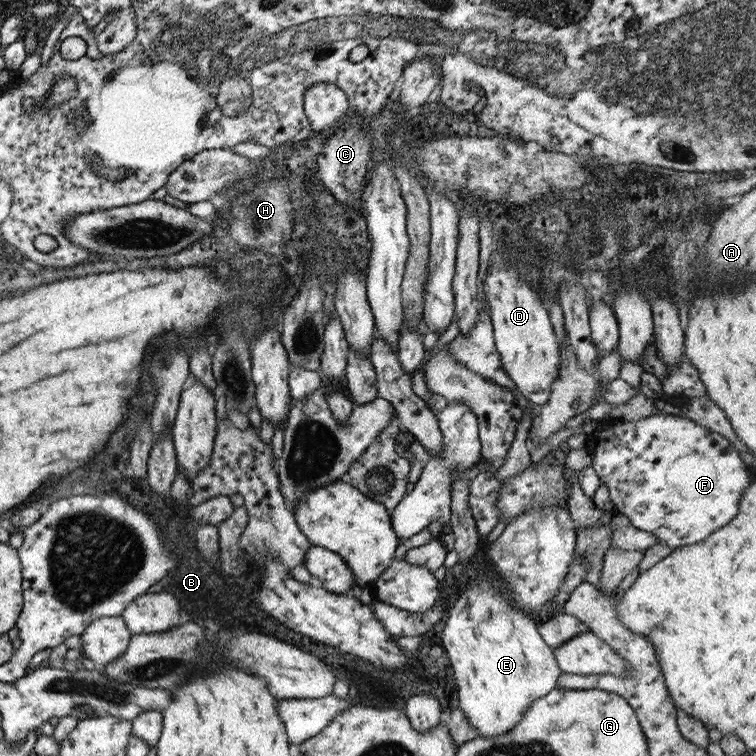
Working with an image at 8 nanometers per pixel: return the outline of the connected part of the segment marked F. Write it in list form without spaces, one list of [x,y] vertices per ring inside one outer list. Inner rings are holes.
[[[663,413],[633,422],[612,423],[611,421],[598,421],[591,435],[588,436],[588,443],[590,444],[592,454],[592,467],[590,471],[593,472],[594,476],[598,477],[600,484],[604,484],[607,487],[608,498],[612,503],[611,515],[625,516],[633,527],[638,528],[640,531],[651,533],[655,536],[657,543],[666,544],[670,546],[672,550],[674,548],[698,543],[706,536],[709,536],[713,531],[716,531],[717,528],[722,527],[727,524],[727,522],[731,522],[737,513],[741,492],[749,486],[749,476],[747,476],[749,466],[745,466],[737,450],[727,441],[727,438],[720,436],[715,431],[711,432],[705,427],[699,426],[699,424],[689,420],[689,418],[679,418],[678,416]]]

